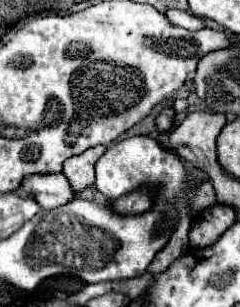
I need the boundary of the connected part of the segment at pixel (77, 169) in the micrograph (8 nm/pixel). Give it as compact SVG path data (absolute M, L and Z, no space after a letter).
M96 145L88 151L84 151L82 155L78 157L70 157L66 163L64 163L64 175L66 179L70 181L70 185L74 187L74 191L82 191L90 185L94 185L94 165L98 161L98 157L102 157L106 151L104 145Z

